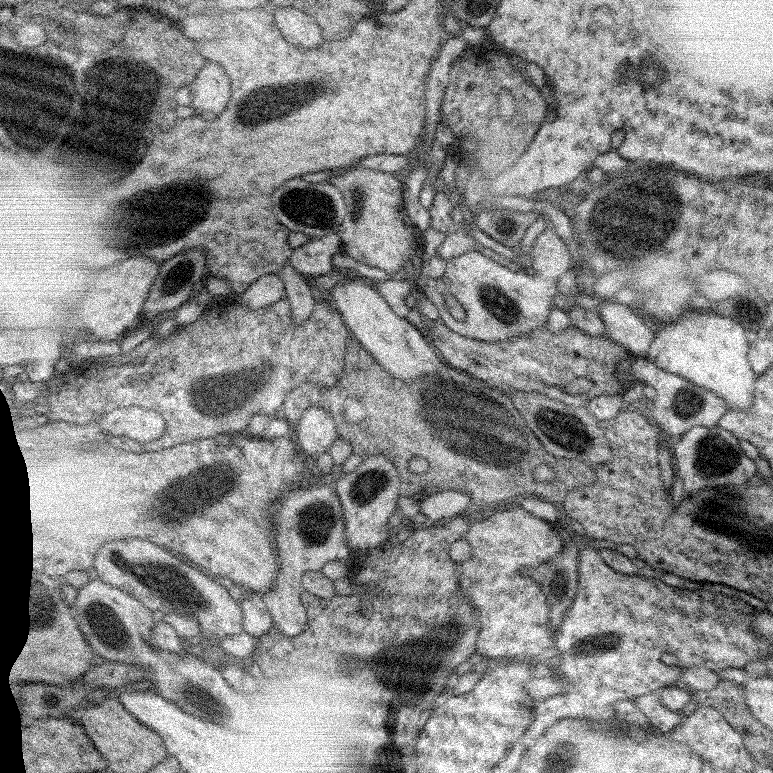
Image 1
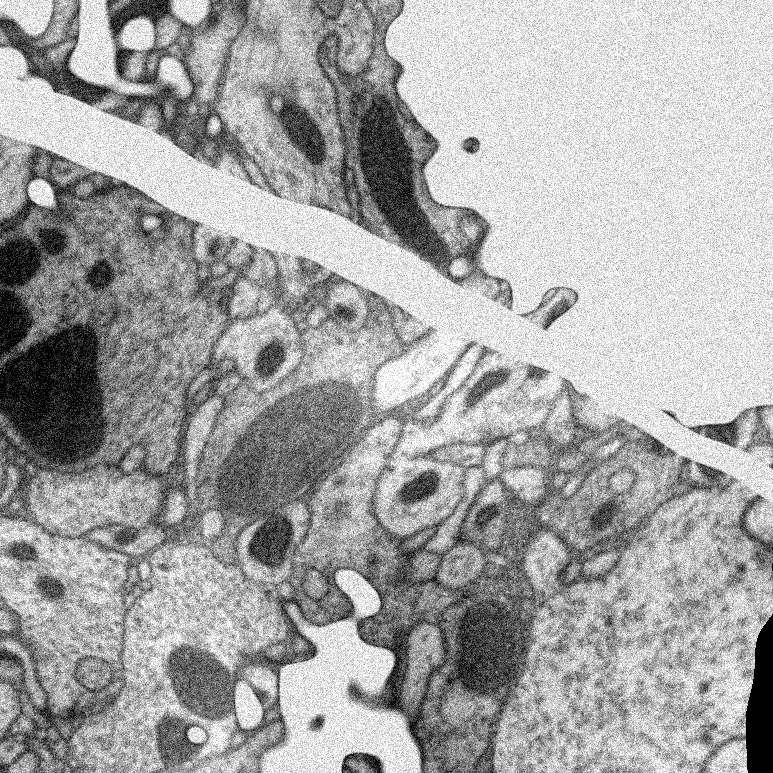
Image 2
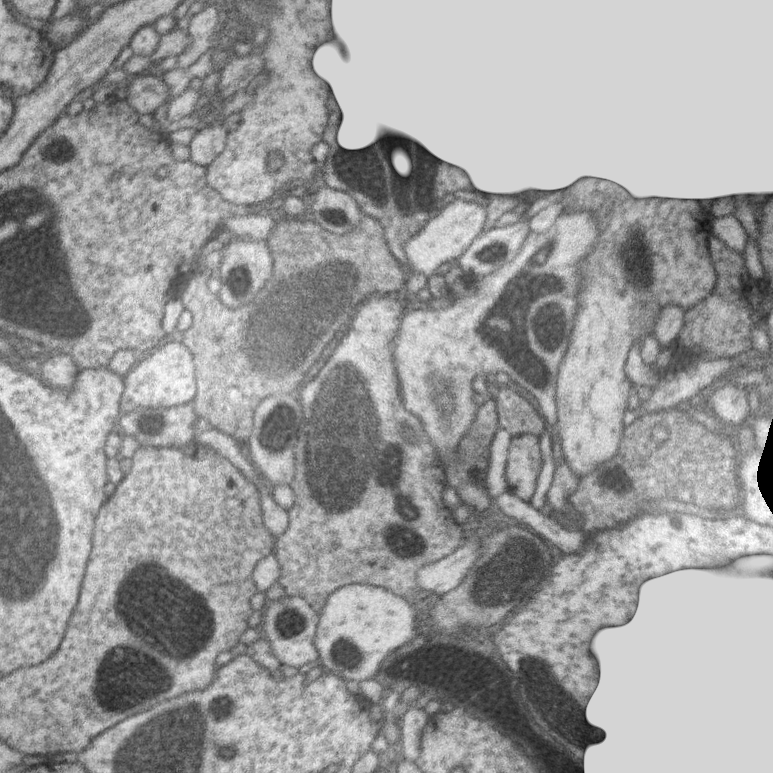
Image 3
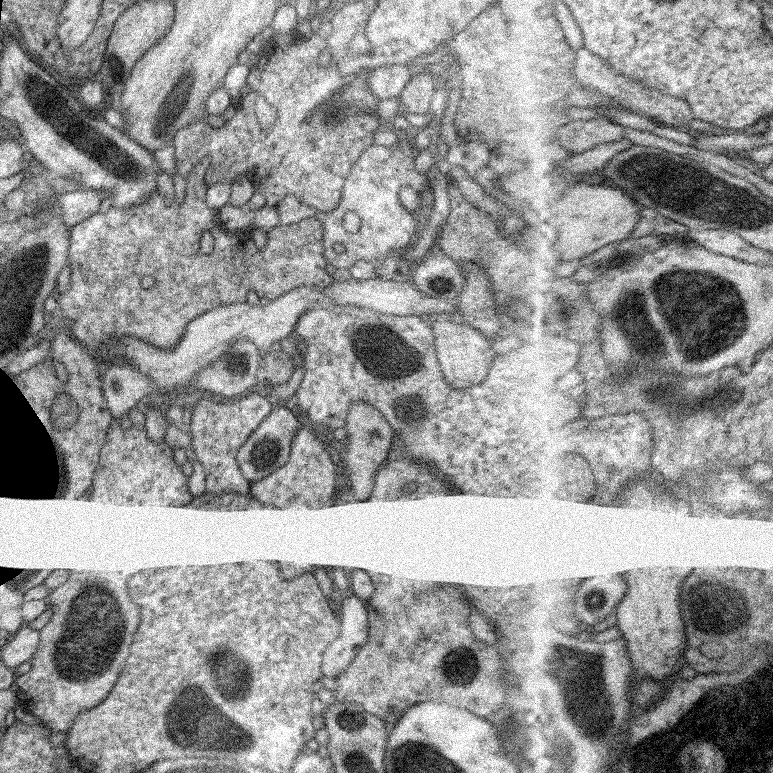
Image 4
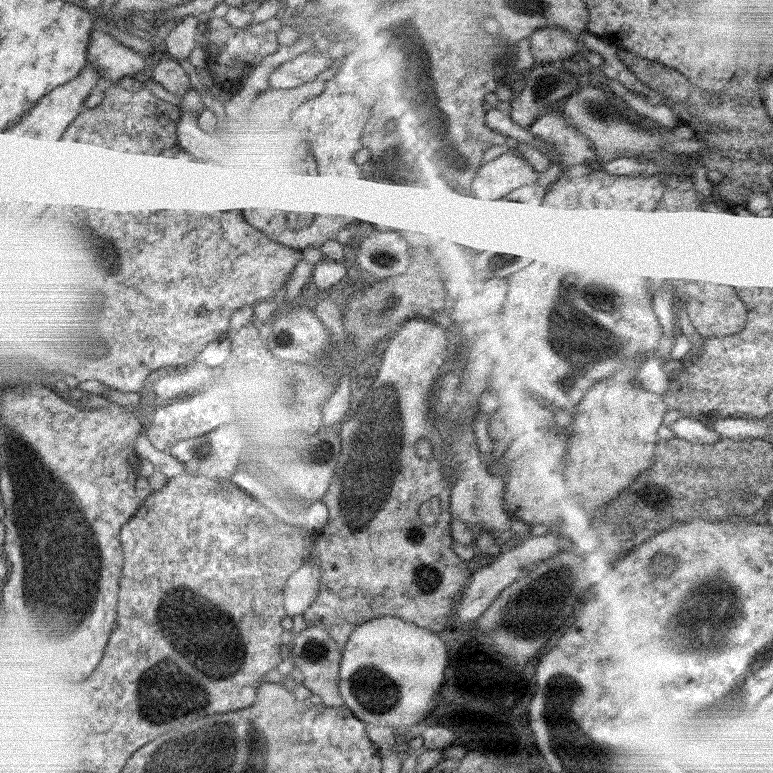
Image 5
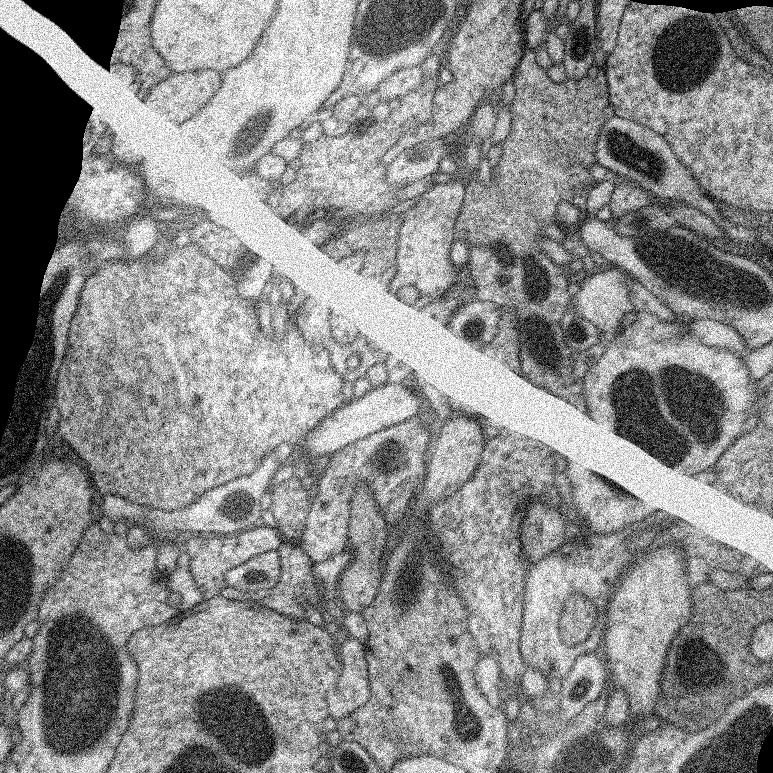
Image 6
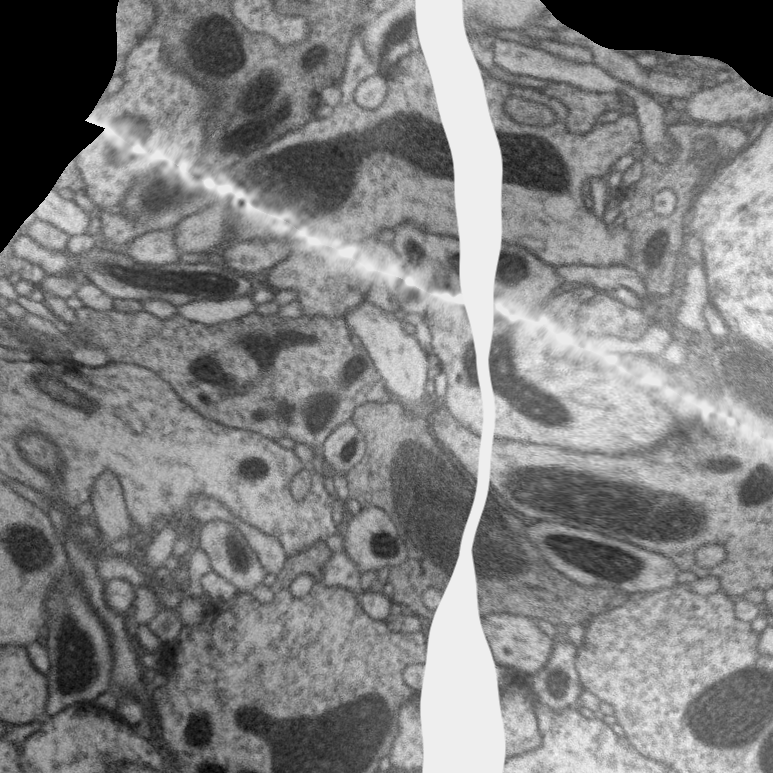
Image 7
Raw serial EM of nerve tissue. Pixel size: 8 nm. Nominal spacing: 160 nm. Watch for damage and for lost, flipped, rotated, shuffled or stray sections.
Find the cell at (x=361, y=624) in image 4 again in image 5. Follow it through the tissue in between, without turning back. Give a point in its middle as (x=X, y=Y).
(x=304, y=585)

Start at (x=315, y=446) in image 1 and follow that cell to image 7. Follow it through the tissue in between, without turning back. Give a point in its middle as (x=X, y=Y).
(x=346, y=446)

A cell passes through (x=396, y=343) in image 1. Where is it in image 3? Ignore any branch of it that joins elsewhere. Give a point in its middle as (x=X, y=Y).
(x=445, y=238)

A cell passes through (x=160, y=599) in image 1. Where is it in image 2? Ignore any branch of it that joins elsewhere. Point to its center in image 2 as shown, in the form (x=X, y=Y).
(x=214, y=29)

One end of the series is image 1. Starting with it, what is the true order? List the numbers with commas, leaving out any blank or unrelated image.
1, 2, 7, 3, 5, 6, 4

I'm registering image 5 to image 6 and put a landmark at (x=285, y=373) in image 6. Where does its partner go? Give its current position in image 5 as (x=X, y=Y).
(x=235, y=255)

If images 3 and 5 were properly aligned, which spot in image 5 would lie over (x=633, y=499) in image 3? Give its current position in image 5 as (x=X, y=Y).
(x=656, y=497)

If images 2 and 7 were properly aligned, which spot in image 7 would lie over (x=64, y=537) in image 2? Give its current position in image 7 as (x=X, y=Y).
(x=538, y=750)

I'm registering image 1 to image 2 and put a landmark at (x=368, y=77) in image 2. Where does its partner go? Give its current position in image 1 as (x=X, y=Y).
(x=157, y=411)

